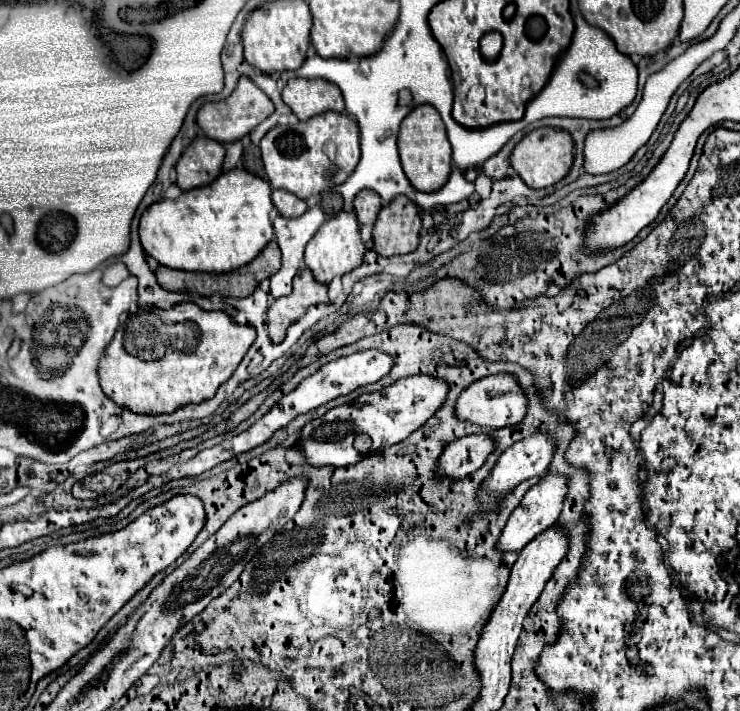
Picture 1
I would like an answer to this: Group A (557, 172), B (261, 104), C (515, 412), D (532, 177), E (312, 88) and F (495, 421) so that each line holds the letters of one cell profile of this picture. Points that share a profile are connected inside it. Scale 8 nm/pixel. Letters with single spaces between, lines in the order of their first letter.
A D
B
C F
E

